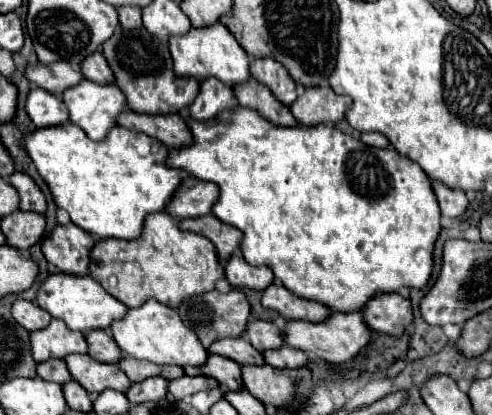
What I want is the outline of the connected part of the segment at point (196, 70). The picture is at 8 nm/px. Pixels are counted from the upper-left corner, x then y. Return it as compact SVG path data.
M213 23L199 29L191 27L189 33L185 35L173 35L169 37L169 49L173 55L177 75L189 75L189 77L195 77L197 81L213 75L227 85L237 85L251 77L247 53L239 47L237 39L223 23Z

